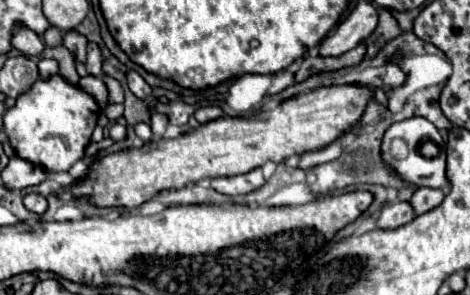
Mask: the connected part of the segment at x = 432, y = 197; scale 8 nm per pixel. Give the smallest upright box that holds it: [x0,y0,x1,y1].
[410,188,444,214]

